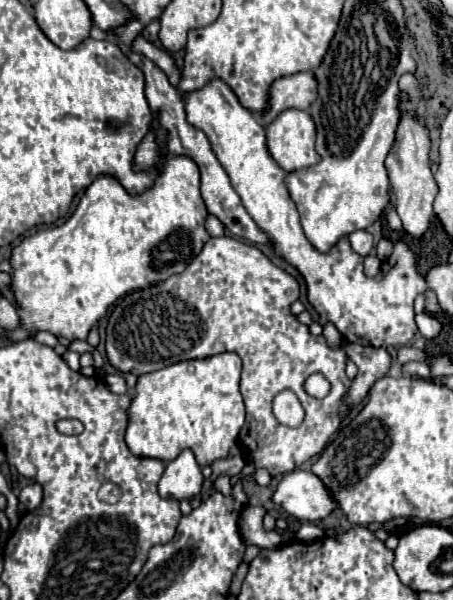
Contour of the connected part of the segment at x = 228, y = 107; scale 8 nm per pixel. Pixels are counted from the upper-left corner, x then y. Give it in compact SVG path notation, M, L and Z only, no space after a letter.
M212 79L200 91L186 95L184 105L188 123L208 137L212 151L228 173L242 205L256 225L270 237L274 253L294 265L304 277L308 303L320 315L320 325L334 323L348 343L372 347L406 345L416 333L414 299L430 287L424 275L416 271L414 251L404 241L398 241L376 277L364 275L362 257L352 251L348 237L342 237L330 253L318 253L318 249L306 241L294 201L290 201L290 193L286 193L286 171L278 169L270 153L266 153L264 125L238 103L232 89L220 79Z

